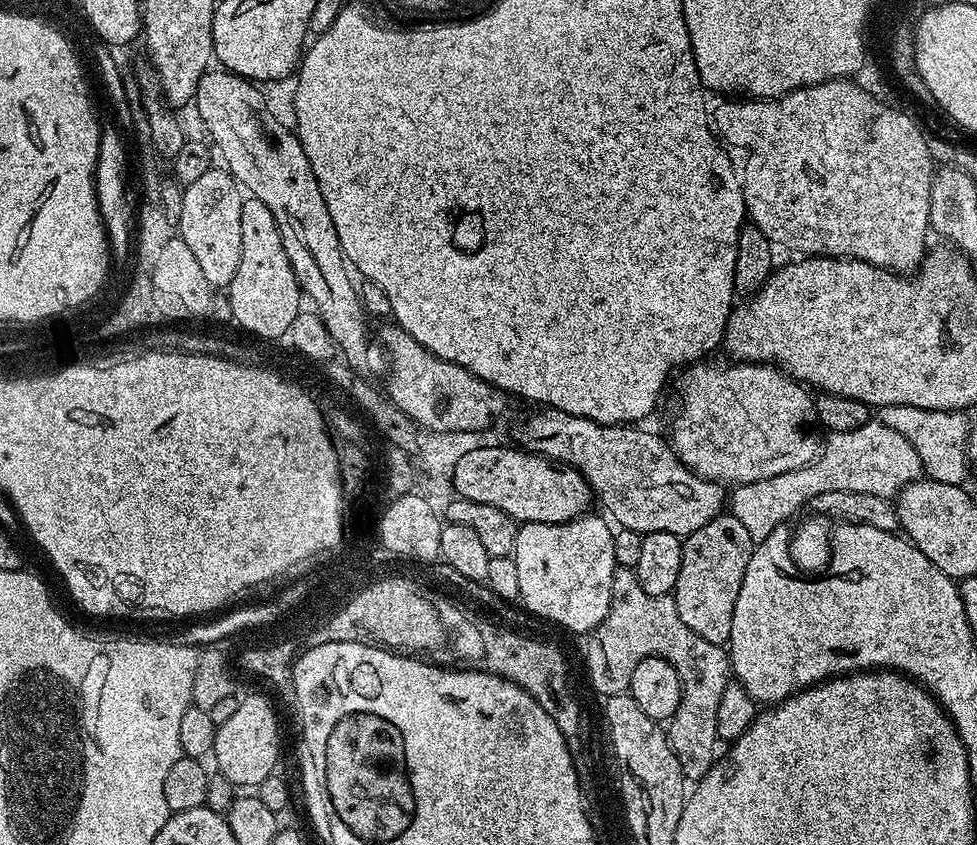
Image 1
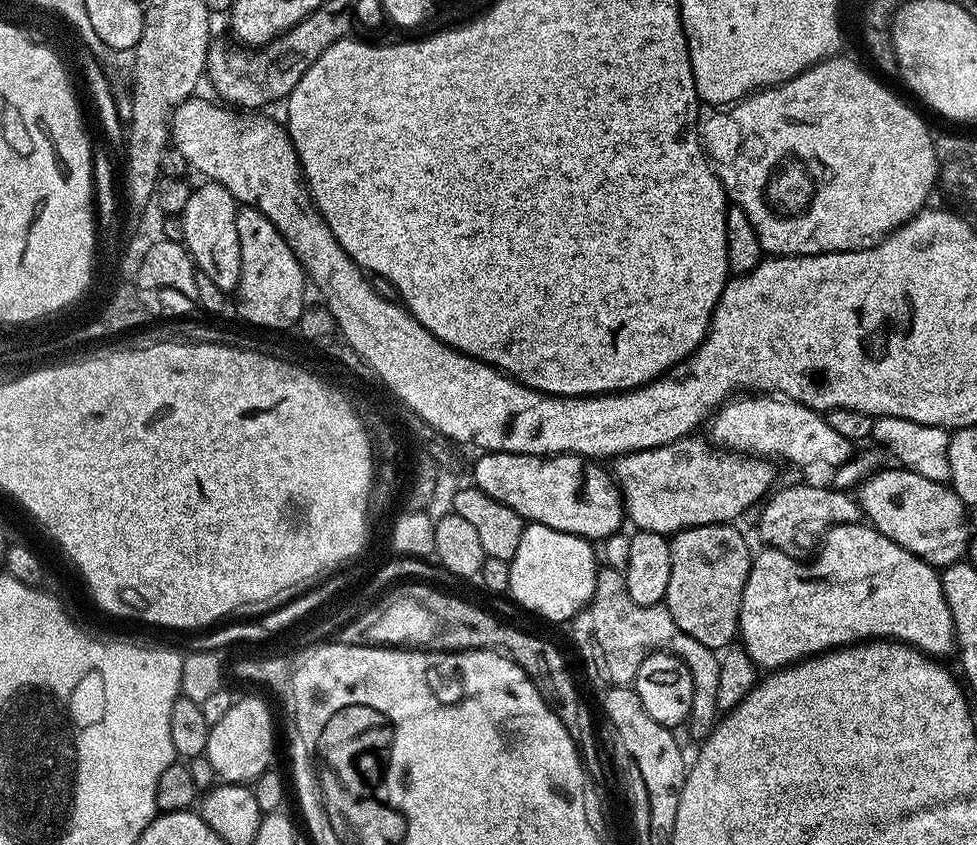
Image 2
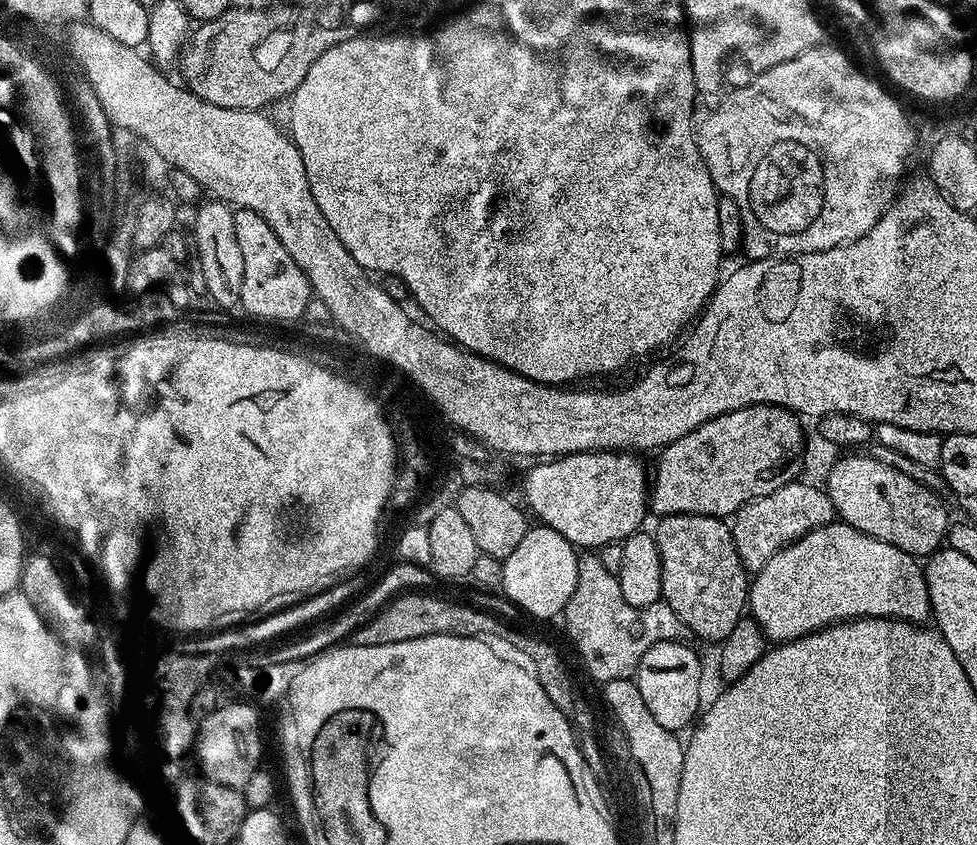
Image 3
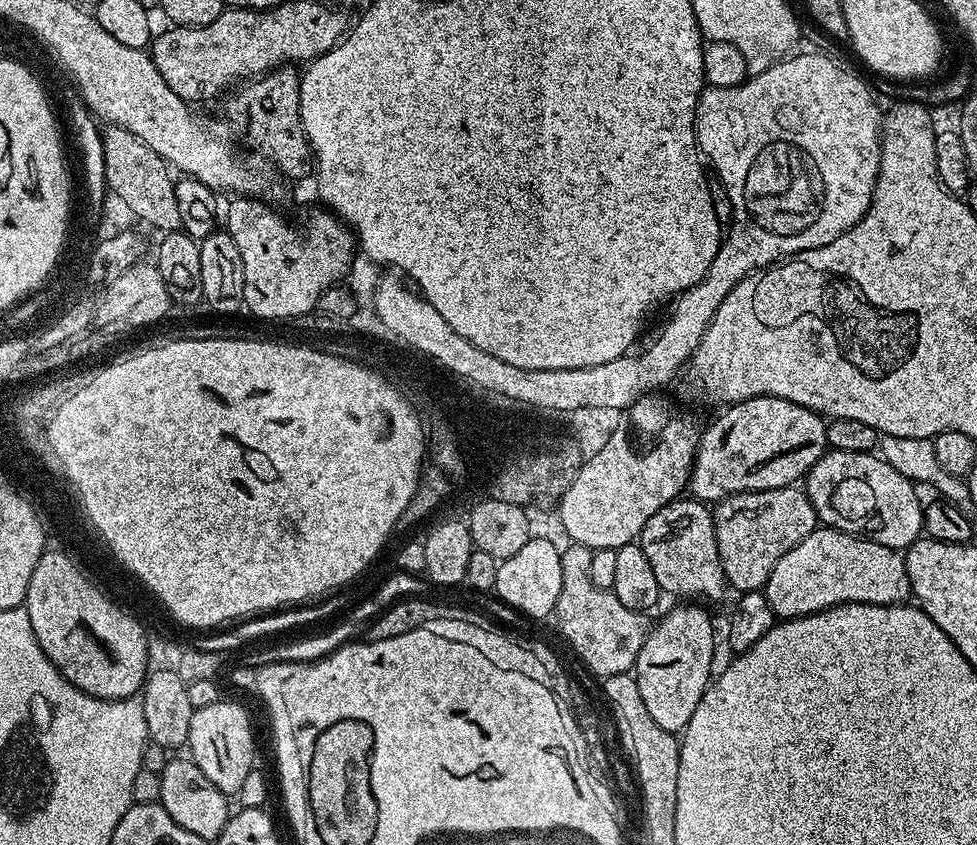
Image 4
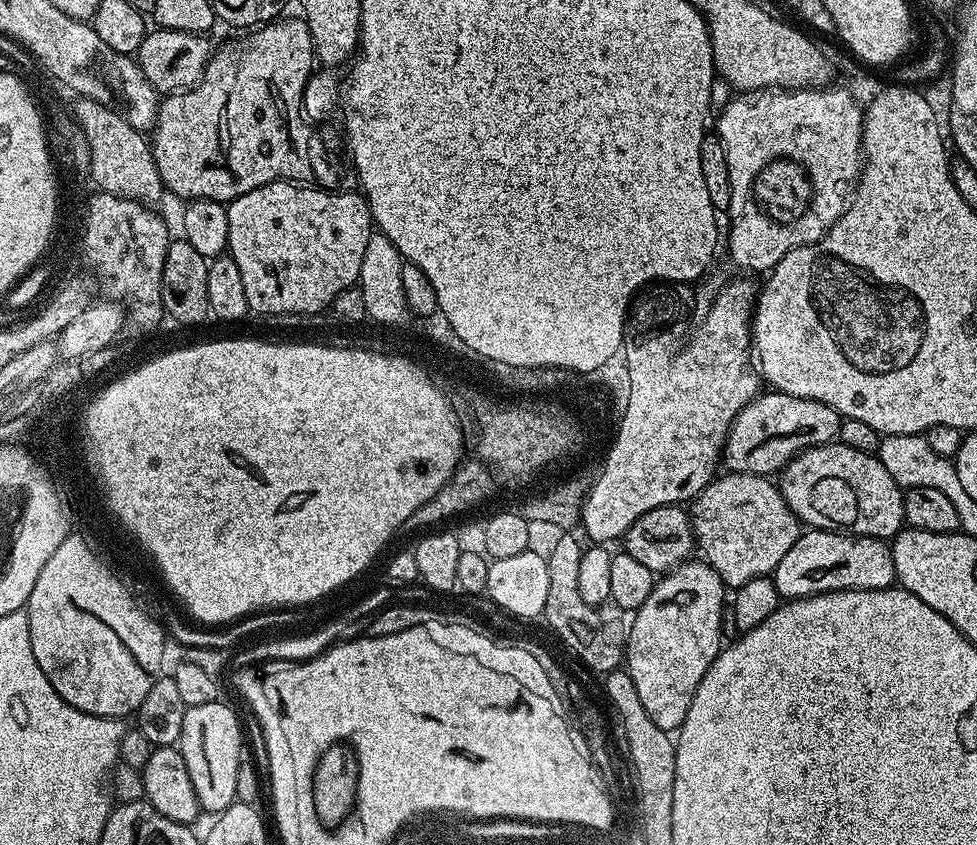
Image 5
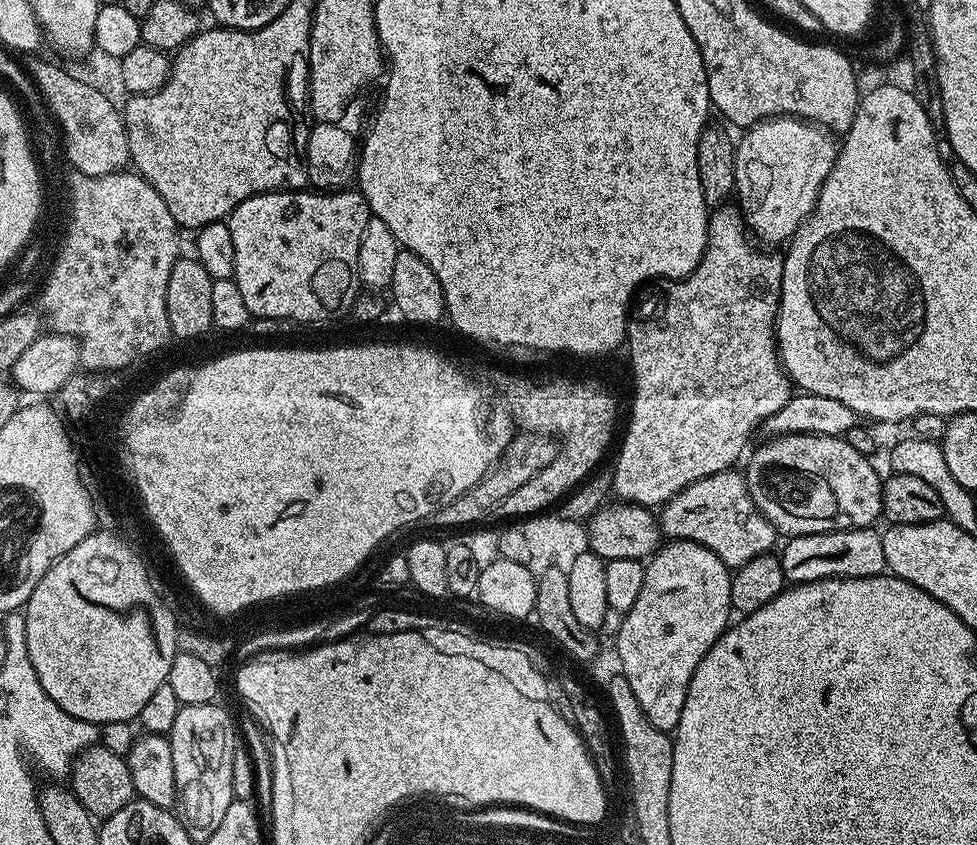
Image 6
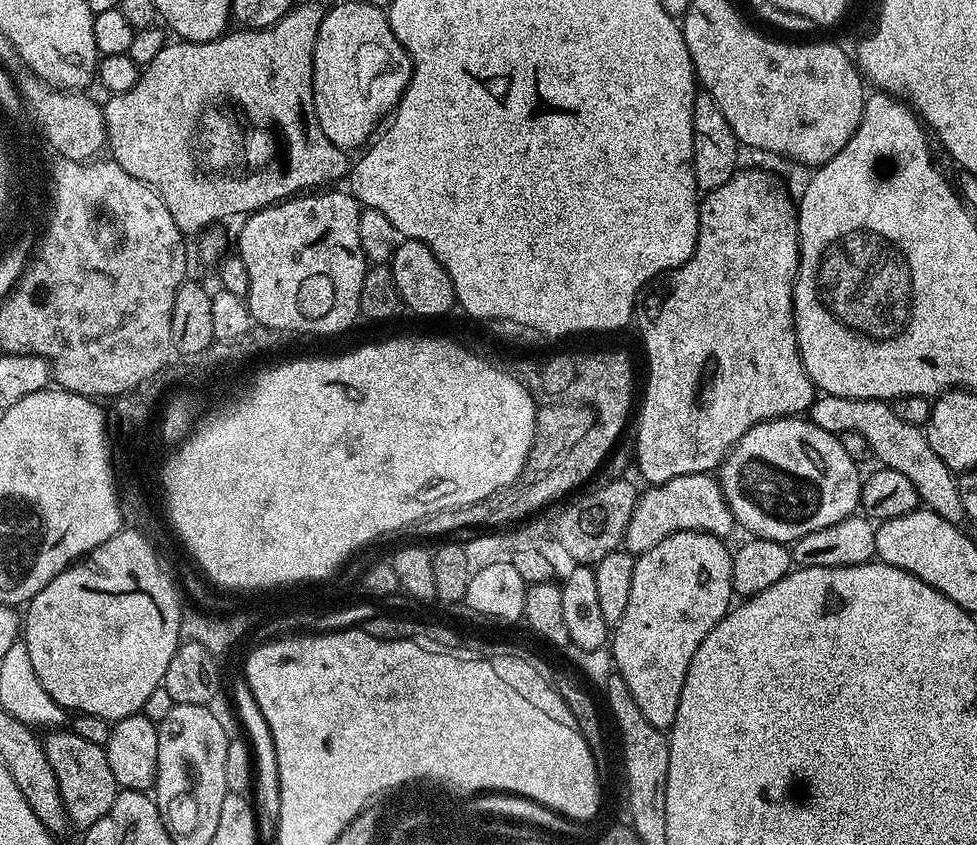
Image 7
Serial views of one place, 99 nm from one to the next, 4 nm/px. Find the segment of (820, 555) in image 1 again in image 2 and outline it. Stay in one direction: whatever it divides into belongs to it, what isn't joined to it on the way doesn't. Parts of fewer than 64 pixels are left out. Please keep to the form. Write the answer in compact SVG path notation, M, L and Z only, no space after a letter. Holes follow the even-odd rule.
M794 484L780 491L777 489L764 506L760 512L760 536L765 540L763 543L797 558L811 557L819 549L824 535L834 526L859 524L862 520L859 499L835 486L819 488L816 484Z

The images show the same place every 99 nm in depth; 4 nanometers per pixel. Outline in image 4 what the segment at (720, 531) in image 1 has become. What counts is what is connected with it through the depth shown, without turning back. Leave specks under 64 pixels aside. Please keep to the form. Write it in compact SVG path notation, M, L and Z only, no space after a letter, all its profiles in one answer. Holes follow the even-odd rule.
M695 498L684 499L674 499L662 506L658 514L650 514L638 537L640 549L654 569L661 593L680 596L676 598L705 596L708 600L720 600L724 596L726 581L718 558L712 512L707 503Z

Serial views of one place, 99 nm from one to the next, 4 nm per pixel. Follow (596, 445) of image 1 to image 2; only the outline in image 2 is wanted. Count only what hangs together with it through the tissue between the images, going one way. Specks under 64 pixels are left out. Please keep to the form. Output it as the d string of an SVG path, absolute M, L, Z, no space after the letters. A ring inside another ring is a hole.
M696 434L684 436L666 446L615 457L613 464L616 465L611 465L610 471L620 490L620 497L624 499L624 511L630 524L632 520L633 529L671 537L684 528L736 522L743 512L750 511L758 500L763 501L773 491L777 465L771 459L729 452L698 437Z

